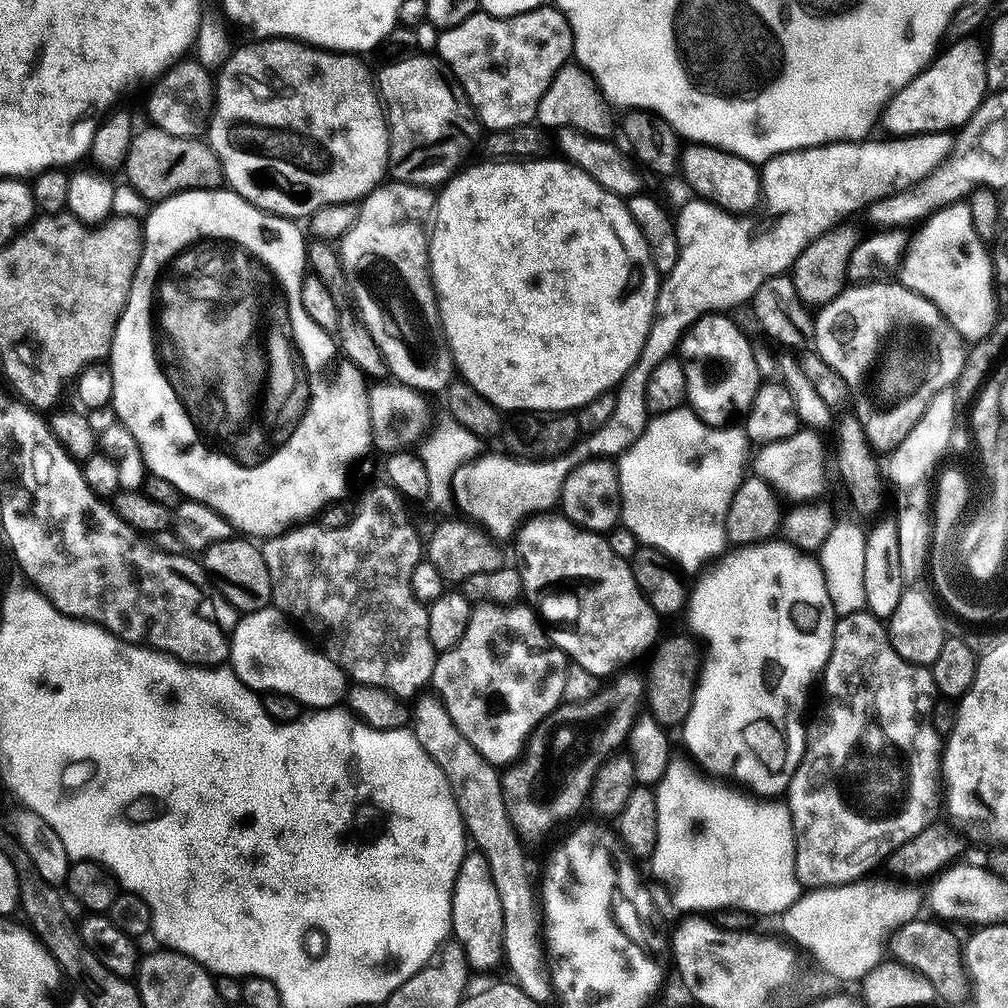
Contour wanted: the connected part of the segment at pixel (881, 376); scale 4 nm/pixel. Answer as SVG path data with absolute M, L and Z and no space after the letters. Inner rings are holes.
M877 282L874 284L858 284L855 286L845 287L843 292L838 294L838 298L834 298L830 303L823 305L815 313L814 319L816 321L817 337L822 338L828 343L828 349L822 352L828 365L838 374L842 374L842 378L847 381L851 391L856 392L860 397L856 400L856 408L854 414L858 419L863 421L865 434L868 436L868 441L877 453L888 454L892 449L896 448L906 434L913 430L914 424L922 417L923 412L930 404L931 399L934 398L939 391L946 391L953 387L956 379L964 372L964 348L966 348L966 341L956 333L954 326L948 324L948 319L938 311L929 300L922 298L918 293L911 292L899 282Z

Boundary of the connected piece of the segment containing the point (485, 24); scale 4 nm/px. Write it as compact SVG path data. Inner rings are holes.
M541 6L512 17L494 17L478 10L466 22L445 28L437 36L435 55L446 68L448 63L447 71L464 87L475 119L488 130L533 123L554 74L574 56L568 19L555 6Z

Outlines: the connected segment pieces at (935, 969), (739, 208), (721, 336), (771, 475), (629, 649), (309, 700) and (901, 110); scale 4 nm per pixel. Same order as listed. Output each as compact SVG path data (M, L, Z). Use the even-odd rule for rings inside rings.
M917 918L906 925L902 925L886 943L887 951L891 959L898 964L904 964L913 968L918 974L922 974L934 986L937 992L944 992L944 996L956 1000L962 997L965 984L969 983L968 973L964 971L964 954L962 951L961 937L956 937L951 932L951 927L937 922L935 919Z
M689 143L681 153L681 171L687 182L701 200L717 204L722 210L733 214L752 214L762 200L760 168L753 161L724 152L709 144Z
M709 314L693 322L678 349L686 374L687 403L707 424L727 425L750 410L762 379L755 364L755 351L744 337L745 329L728 314Z
M801 430L778 442L761 444L755 449L750 468L792 502L816 502L828 488L828 464L824 461L824 440L816 430Z
M542 514L529 519L521 527L518 537L515 539L515 544L517 550L520 551L518 571L522 578L522 586L524 587L523 599L535 609L539 619L547 625L546 631L552 637L553 644L559 646L571 663L582 666L583 670L588 670L594 676L608 678L613 674L619 673L625 666L631 665L631 660L635 656L642 655L655 642L656 631L659 630L660 624L662 624L661 617L657 616L656 611L650 606L650 602L646 602L642 590L638 590L638 582L634 582L631 563L622 558L618 558L618 554L614 554L614 550L610 550L610 542L608 541L607 535L599 532L591 532L585 528L578 527L576 524L571 524L563 514Z
M273 605L243 613L232 631L228 659L232 672L258 694L288 695L310 710L339 705L347 693L347 676L327 655L310 648L289 625L284 613Z
M956 38L951 43L952 45L948 49L945 47L928 67L922 69L903 90L897 92L889 100L882 113L882 126L884 122L884 128L888 131L885 133L896 138L903 138L905 136L921 136L924 132L956 130L978 110L990 92L985 45L983 43L980 45L976 38Z

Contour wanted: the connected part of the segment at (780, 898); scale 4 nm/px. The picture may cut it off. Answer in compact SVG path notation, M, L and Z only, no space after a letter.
M676 758L671 761L665 774L660 778L659 783L655 785L654 791L658 802L658 842L654 846L650 857L653 874L668 887L668 892L672 895L673 906L681 908L681 913L684 914L704 914L707 913L707 908L712 908L711 910L739 908L741 912L749 913L753 917L772 915L775 917L777 914L781 914L795 902L802 892L802 885L796 878L796 835L794 834L792 815L787 803L776 798L753 798L751 795L743 794L738 790L735 790L736 792L727 792L726 789L719 788L716 785L719 783L704 780L699 780L682 761Z

